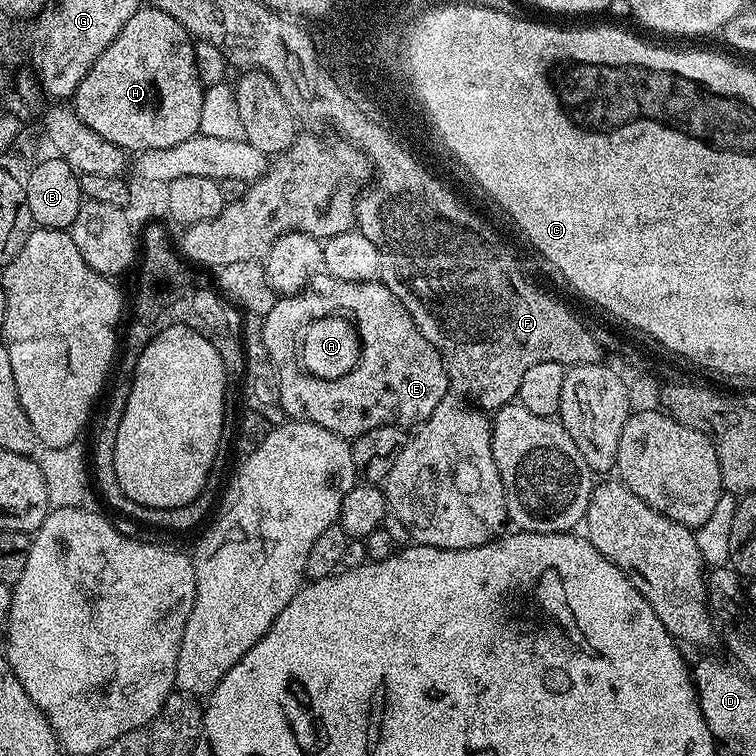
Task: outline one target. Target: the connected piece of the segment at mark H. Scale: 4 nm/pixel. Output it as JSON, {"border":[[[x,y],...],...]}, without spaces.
{"border":[[[142,6],[122,26],[118,38],[102,50],[98,62],[90,66],[78,86],[74,107],[78,118],[106,142],[114,142],[132,154],[161,150],[186,142],[199,133],[205,86],[196,73],[193,37],[170,14],[160,8]]]}

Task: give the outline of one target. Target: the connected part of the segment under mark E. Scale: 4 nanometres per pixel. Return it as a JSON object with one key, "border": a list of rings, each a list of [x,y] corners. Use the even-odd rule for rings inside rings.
{"border":[[[321,274],[314,277],[298,294],[279,297],[274,310],[270,310],[270,314],[263,317],[262,342],[266,342],[266,354],[270,354],[270,362],[274,362],[276,367],[276,377],[280,383],[280,405],[284,408],[285,417],[292,420],[305,420],[307,424],[322,426],[345,438],[355,438],[387,424],[395,424],[408,430],[423,424],[426,418],[430,418],[430,414],[434,414],[434,406],[438,406],[438,402],[442,402],[449,395],[448,375],[442,366],[438,350],[434,350],[434,346],[430,346],[430,342],[426,342],[426,338],[420,335],[418,326],[414,318],[410,318],[404,303],[394,298],[394,294],[390,294],[385,284],[377,283],[376,280],[342,282],[333,276]],[[375,312],[380,317],[372,321],[371,316]],[[339,315],[351,318],[360,336],[362,355],[356,364],[356,371],[337,380],[309,376],[300,367],[298,359],[300,338],[318,318]],[[399,356],[400,364],[392,364]]]}

